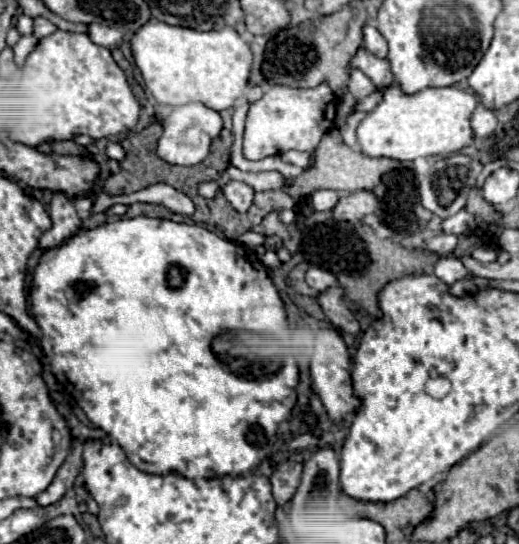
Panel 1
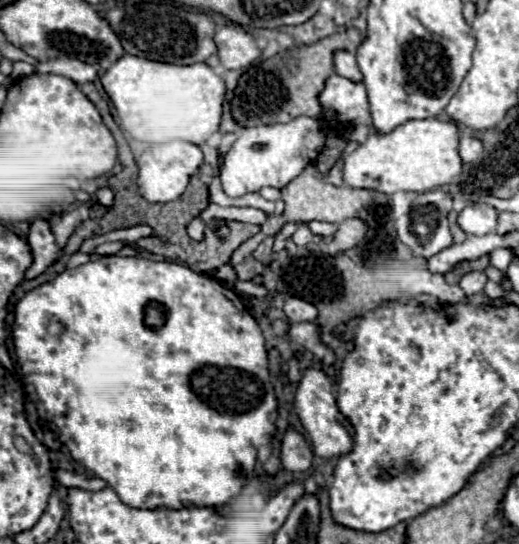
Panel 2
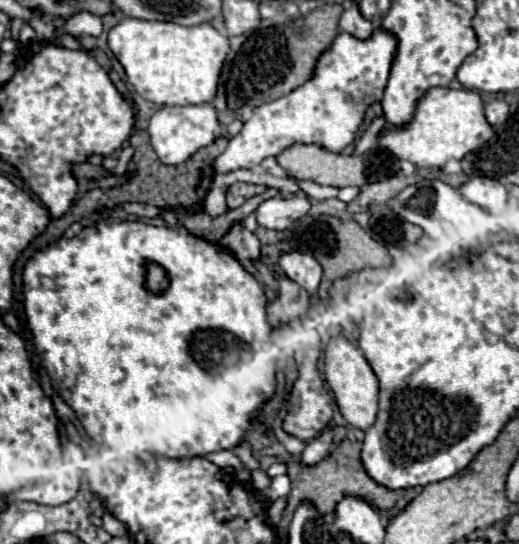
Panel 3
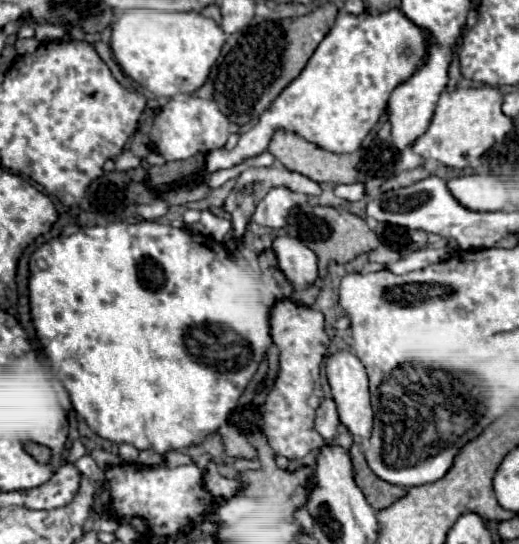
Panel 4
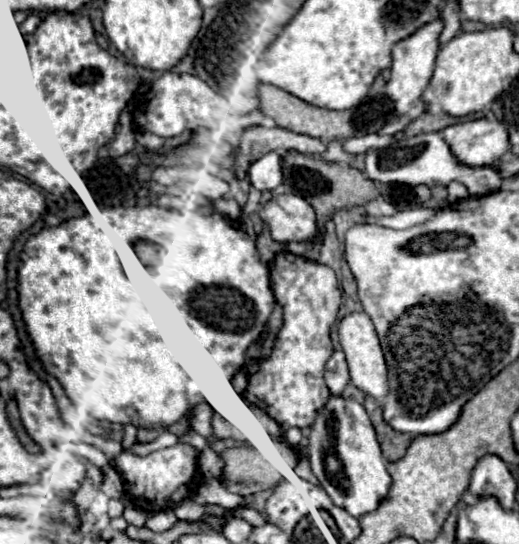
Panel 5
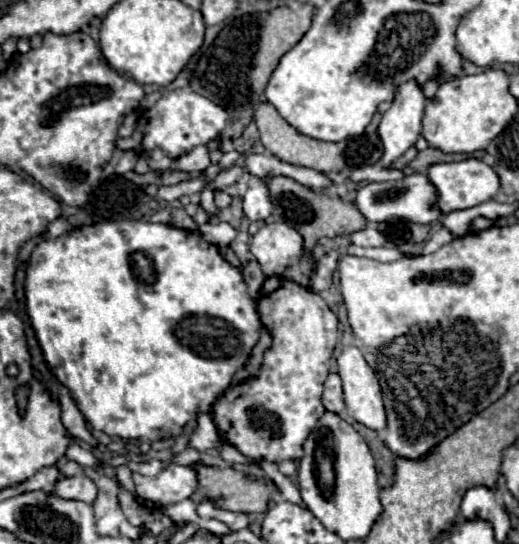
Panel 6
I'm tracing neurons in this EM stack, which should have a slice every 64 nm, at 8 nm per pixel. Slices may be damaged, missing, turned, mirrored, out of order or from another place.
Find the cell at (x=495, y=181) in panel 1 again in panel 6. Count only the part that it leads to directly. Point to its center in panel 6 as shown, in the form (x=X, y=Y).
(x=464, y=185)

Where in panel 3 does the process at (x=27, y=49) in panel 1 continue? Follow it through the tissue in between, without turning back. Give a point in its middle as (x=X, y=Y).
(x=5, y=68)

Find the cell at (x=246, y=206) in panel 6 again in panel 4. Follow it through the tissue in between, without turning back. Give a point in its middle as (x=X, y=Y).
(x=271, y=213)

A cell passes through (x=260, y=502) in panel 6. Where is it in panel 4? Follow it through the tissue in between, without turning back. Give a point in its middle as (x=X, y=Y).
(x=278, y=493)

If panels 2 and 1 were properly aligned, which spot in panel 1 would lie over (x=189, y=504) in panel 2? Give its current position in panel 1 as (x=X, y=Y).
(x=203, y=467)

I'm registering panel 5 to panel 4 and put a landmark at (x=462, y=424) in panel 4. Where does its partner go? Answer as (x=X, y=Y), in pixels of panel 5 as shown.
(x=480, y=371)

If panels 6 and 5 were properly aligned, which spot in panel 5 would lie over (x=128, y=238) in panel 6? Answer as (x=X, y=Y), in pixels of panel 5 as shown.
(x=123, y=225)

